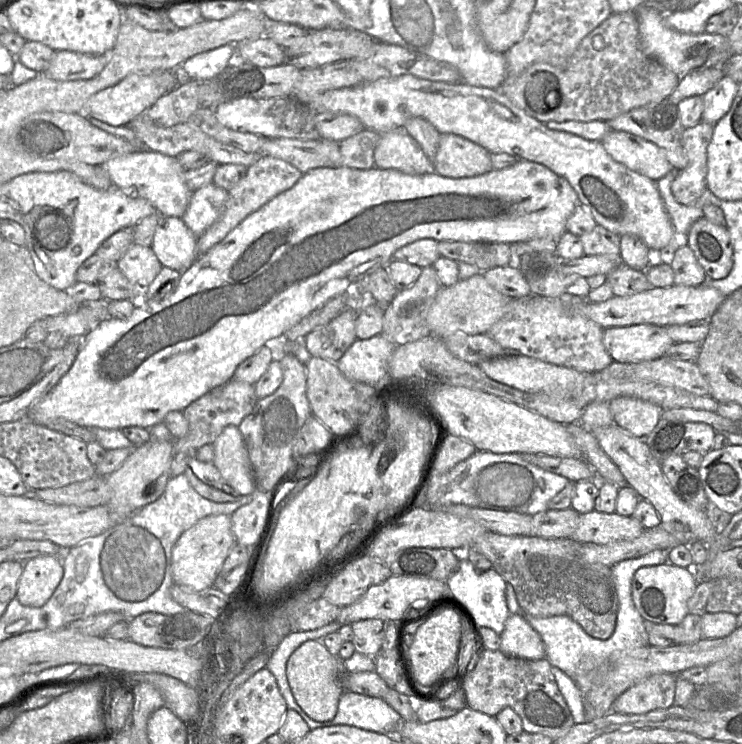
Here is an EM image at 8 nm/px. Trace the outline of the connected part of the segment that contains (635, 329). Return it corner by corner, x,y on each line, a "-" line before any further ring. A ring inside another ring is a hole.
638,324
609,327
603,331
603,344
612,358
620,363
638,363
659,359
674,341
666,327

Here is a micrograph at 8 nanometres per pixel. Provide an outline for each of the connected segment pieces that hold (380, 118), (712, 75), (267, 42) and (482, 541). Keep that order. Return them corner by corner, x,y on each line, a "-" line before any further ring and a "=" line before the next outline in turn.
400,75
380,78
378,80
360,83
355,86
327,90
311,98
301,98
293,95
298,101
306,104
316,114
323,112
347,113
357,117
364,129
377,133
385,133
405,125
412,117
421,117
429,121
441,134
451,133
462,136
484,147
490,153
506,153
518,159
542,164
557,175
564,177
577,193
579,205
586,206
594,220
607,230
622,236
625,234
639,237
648,249
673,254
677,248
686,244
686,238
675,234
670,217
654,181
625,165
615,161
604,149
600,141
588,140
575,134
550,130
544,123
527,115
516,107
498,89
477,87
460,83
431,81
413,75
=
722,66
708,67
693,71
679,79
678,86
667,98
678,105
680,101
691,96
702,96
725,76
=
267,36
239,43
237,50
246,62
259,67
274,67
286,62
285,50
=
487,531
470,546
484,555
511,584
526,616
546,618
566,615
590,636
606,640
616,626
618,597
612,567
589,563
582,556
583,543
573,538
502,535

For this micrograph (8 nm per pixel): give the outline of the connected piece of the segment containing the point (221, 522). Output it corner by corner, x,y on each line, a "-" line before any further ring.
220,514
200,519
182,533
173,547
171,569
174,584
188,586
196,591
212,587
235,544
235,537
231,529
231,516

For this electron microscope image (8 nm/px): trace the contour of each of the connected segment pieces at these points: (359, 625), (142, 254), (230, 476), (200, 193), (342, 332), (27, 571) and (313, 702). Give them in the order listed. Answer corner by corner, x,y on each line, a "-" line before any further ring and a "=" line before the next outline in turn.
367,619
352,623
355,651
375,657
381,651
387,622
382,619
=
131,245
116,263
118,269
140,289
146,289
160,273
162,265
151,247
=
227,426
212,443
213,464
224,481
241,496
251,495
257,485
248,450
237,426
=
214,183
192,193
188,208
182,216
186,226
199,238
221,216
228,192
=
344,310
328,324
319,326
305,337
310,357
337,362
357,340
355,321
358,313
=
41,556
25,561
16,598
24,606
43,606
58,587
63,574
59,557
=
308,640
301,644
289,657
286,675
297,704
313,720
325,722
332,720
338,709
343,693
341,661
332,655
321,640

